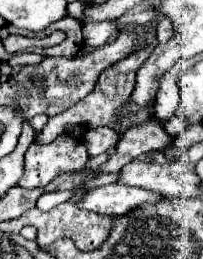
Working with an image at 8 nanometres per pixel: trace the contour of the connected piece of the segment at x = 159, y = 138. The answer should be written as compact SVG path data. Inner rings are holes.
M150 120L140 126L132 126L126 134L122 134L116 152L108 156L108 160L100 166L100 174L116 172L122 164L132 162L136 156L146 154L150 150L166 148L170 142L170 136L164 132L160 120Z

